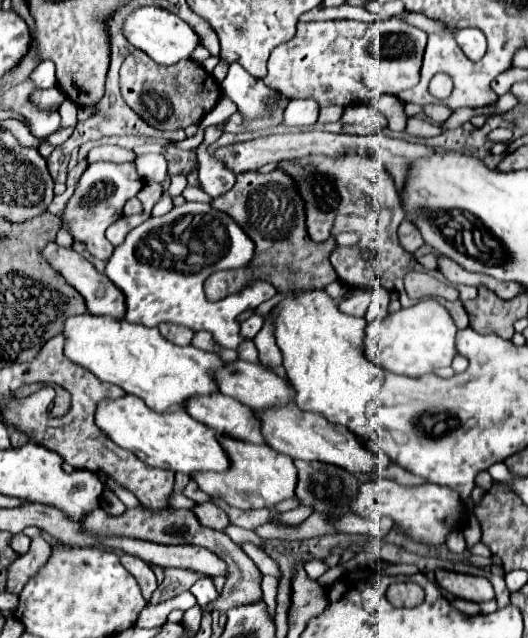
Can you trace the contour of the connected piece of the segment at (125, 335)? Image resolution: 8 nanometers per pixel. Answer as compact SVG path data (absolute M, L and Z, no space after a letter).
M72 315L64 321L64 355L94 373L100 381L114 383L126 393L140 397L154 411L168 411L172 405L184 405L194 395L218 391L210 371L222 365L220 357L192 345L180 347L164 339L156 327L128 323L108 315Z

